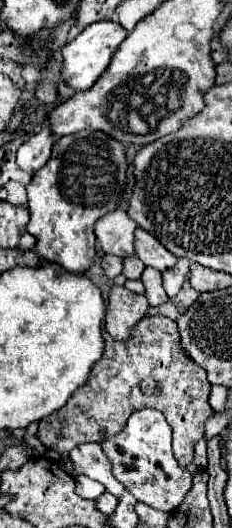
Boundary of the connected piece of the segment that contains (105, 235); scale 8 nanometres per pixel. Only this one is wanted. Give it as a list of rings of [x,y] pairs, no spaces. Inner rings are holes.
[[[115,209],[95,223],[95,235],[105,253],[127,257],[135,253],[133,247],[135,227],[137,223],[123,209]]]

